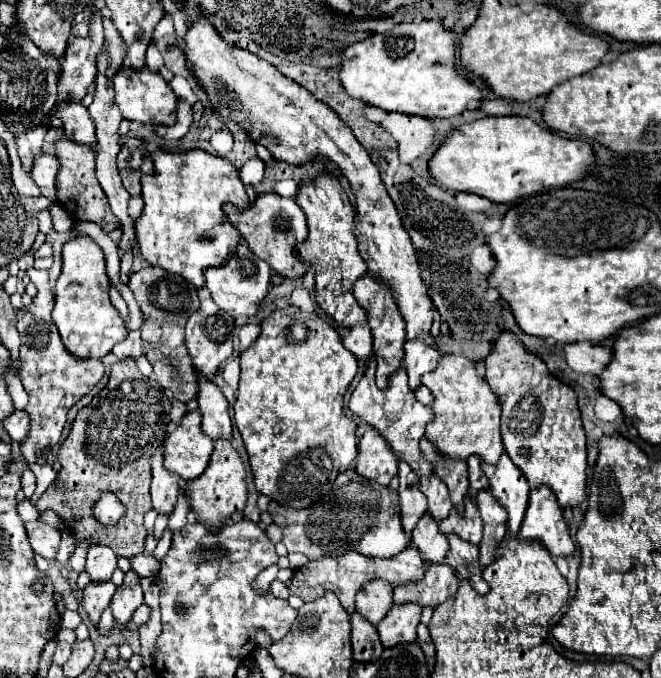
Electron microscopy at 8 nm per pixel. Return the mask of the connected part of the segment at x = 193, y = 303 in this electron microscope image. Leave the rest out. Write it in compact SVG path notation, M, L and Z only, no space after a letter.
M145 266L135 270L129 278L131 292L143 312L143 326L141 326L141 352L149 360L155 372L155 380L165 388L171 390L173 396L181 402L189 402L197 398L197 374L193 366L189 366L189 354L185 354L185 322L189 314L199 310L199 296L195 286L189 286L183 278L173 278L173 274Z

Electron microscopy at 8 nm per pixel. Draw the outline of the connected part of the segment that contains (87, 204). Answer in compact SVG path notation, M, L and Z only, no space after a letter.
M61 136L55 142L57 158L61 162L59 174L57 174L57 202L69 210L75 222L95 222L105 232L111 232L117 228L117 218L109 210L109 202L97 182L95 176L95 154L91 150L85 150L85 146L77 146L75 142L69 142L67 136Z

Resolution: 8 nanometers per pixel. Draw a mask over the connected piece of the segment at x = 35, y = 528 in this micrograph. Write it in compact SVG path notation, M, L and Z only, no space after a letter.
M33 520L33 522L25 522L25 530L35 554L43 558L55 558L61 542L61 534L55 528L47 526L41 520Z

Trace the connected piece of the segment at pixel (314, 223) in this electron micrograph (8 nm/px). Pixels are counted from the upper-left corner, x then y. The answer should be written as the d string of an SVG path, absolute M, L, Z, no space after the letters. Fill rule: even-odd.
M323 174L313 182L301 186L297 204L307 216L309 236L305 244L297 248L297 258L315 270L315 300L339 326L353 328L365 322L365 310L357 306L353 296L353 284L367 274L367 266L357 250L357 240L353 236L355 210L341 188L339 180Z

